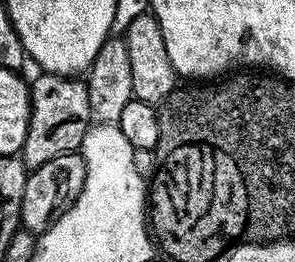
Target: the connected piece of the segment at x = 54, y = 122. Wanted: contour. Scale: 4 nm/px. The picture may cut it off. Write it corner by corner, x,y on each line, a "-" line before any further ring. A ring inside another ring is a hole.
41,74
37,81
32,81
29,89
29,129
25,145
19,156
26,169
32,170
59,158
68,152
78,151
91,126
89,111
89,86
84,79
56,74

